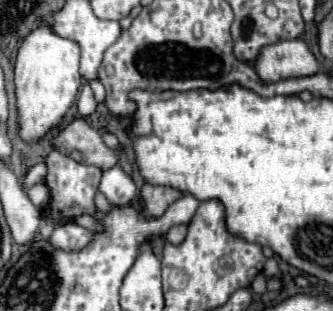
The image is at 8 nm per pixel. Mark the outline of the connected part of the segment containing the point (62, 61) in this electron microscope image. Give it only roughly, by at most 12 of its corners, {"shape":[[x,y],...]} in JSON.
{"shape":[[50,21],[16,57],[20,137],[34,141],[74,103],[80,47]]}

